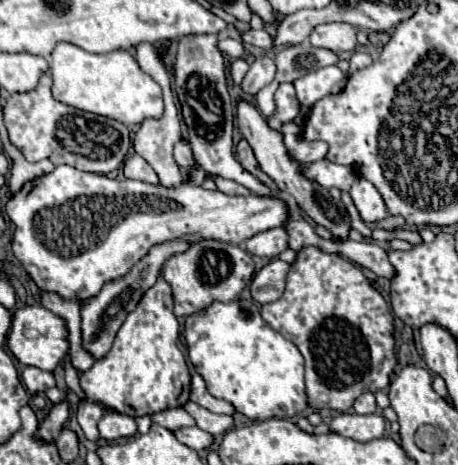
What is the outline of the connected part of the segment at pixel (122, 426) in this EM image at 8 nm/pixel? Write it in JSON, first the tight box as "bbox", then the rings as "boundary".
{"bbox":[99,411,137,439],"boundary":[[[107,411],[99,421],[99,433],[103,439],[119,439],[137,433],[135,419],[117,411]]]}

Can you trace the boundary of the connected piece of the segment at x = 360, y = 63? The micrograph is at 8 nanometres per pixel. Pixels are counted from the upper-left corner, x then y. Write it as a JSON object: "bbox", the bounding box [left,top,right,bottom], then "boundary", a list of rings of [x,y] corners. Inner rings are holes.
{"bbox":[349,51,373,73],"boundary":[[[355,51],[355,53],[351,55],[349,63],[351,63],[351,71],[349,71],[349,73],[353,73],[353,71],[357,71],[357,69],[363,69],[363,67],[371,65],[373,59],[371,59],[371,55],[365,53],[365,51]]]}

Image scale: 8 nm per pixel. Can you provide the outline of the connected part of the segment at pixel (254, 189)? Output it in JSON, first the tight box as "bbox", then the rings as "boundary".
{"bbox":[175,35,285,201],"boundary":[[[185,35],[179,39],[175,59],[175,91],[183,105],[183,117],[189,127],[187,141],[191,143],[193,157],[205,171],[211,171],[225,179],[233,179],[259,197],[273,197],[285,201],[281,191],[271,191],[255,175],[243,169],[233,155],[233,103],[227,91],[225,61],[223,53],[217,47],[217,41],[217,35]]]}

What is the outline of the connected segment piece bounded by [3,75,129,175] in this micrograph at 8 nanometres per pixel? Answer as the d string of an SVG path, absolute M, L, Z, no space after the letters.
M43 75L39 85L27 93L13 93L3 105L3 119L9 131L9 141L23 153L29 163L49 159L53 165L71 165L81 171L107 175L115 165L123 165L129 151L129 131L123 123L83 113L63 105L51 95L51 77Z

